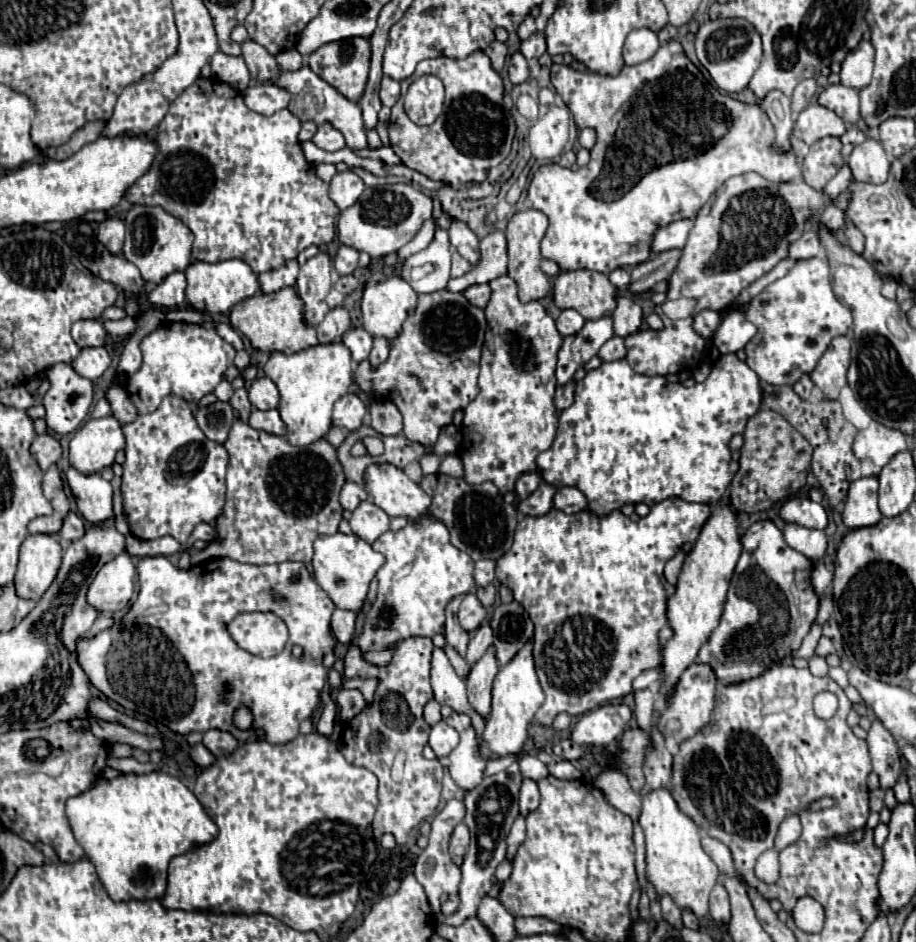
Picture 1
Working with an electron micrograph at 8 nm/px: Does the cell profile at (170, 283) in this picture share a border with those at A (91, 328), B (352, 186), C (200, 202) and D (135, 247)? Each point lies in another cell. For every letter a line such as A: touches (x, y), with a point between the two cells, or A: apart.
A: apart
B: apart
C: apart
D: touches (166, 277)

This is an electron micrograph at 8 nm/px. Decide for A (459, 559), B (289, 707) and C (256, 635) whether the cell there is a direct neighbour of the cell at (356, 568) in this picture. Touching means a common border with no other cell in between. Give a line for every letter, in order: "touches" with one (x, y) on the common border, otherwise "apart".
A: touches (382, 564)
B: touches (321, 587)
C: apart

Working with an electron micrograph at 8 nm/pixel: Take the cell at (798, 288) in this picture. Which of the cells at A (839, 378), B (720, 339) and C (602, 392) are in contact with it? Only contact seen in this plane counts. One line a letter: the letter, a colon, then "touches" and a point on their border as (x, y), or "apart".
A: touches (826, 350)
B: touches (753, 324)
C: touches (754, 371)

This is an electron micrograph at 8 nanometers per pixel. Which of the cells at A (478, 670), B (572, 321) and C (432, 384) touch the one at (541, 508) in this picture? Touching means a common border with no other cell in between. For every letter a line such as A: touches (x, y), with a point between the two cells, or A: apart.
A: apart
B: apart
C: apart

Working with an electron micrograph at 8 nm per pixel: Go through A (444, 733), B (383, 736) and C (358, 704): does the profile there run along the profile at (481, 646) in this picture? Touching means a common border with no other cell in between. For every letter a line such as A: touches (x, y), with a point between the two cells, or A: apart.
A: apart
B: apart
C: apart

